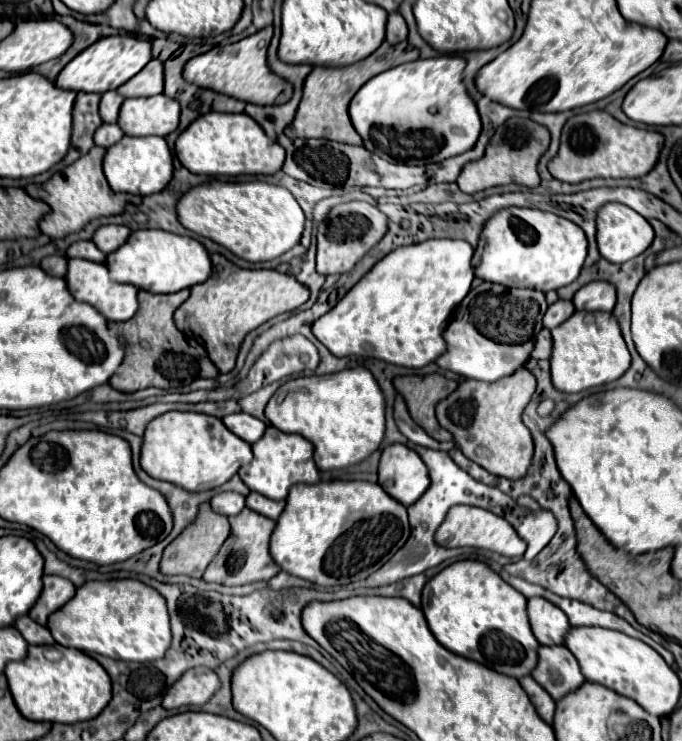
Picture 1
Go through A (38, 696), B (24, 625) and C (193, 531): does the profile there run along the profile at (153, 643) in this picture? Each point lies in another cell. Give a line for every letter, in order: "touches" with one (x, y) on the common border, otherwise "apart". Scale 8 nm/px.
A: touches (71, 647)
B: touches (50, 633)
C: apart

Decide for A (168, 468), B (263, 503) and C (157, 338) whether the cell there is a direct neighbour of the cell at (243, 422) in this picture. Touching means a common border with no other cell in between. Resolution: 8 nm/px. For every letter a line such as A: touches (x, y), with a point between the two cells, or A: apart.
A: touches (234, 433)
B: apart
C: apart

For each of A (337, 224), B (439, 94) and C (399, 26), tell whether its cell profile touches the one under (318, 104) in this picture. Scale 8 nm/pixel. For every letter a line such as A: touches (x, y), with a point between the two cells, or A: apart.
A: apart
B: touches (354, 96)
C: touches (395, 44)

